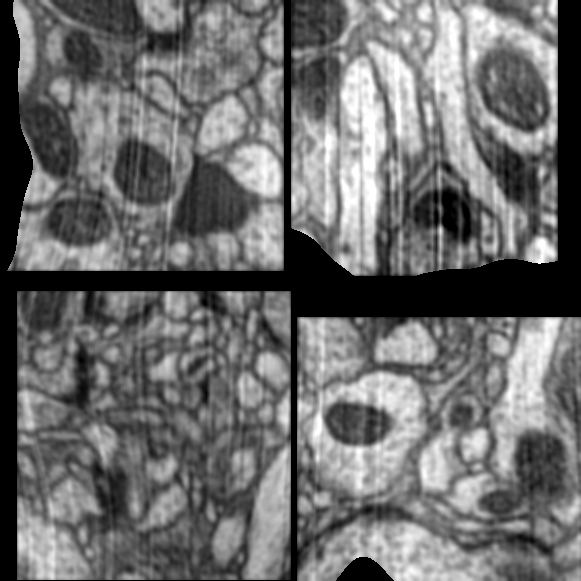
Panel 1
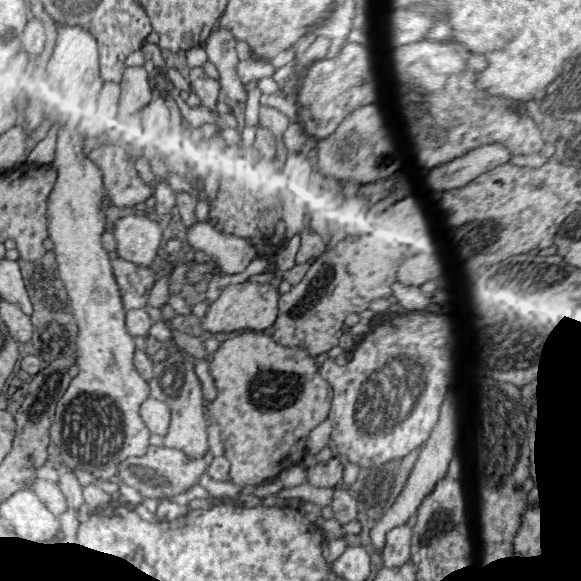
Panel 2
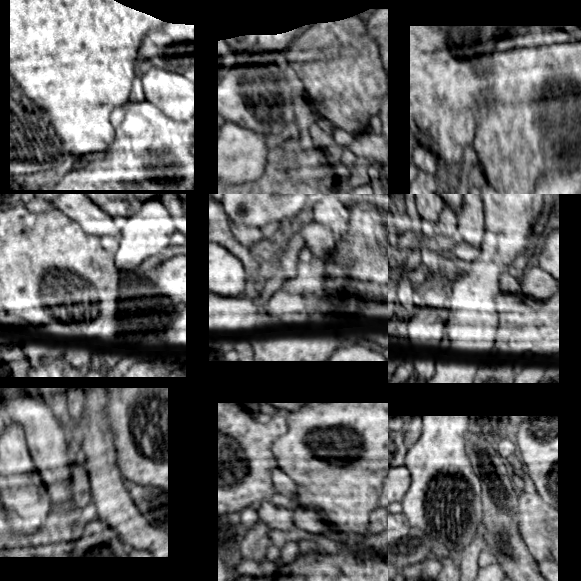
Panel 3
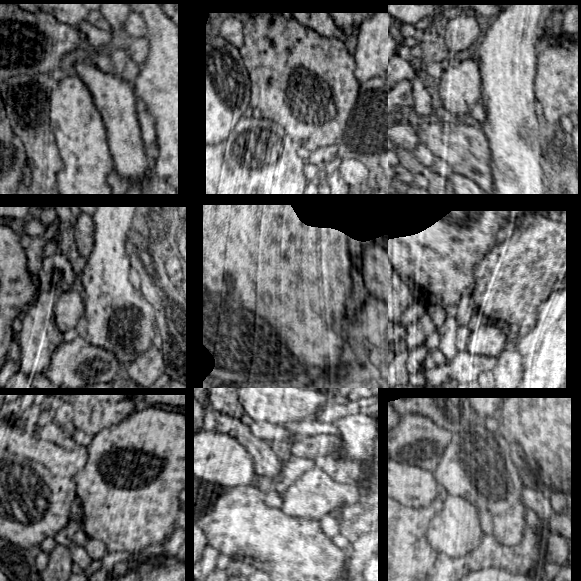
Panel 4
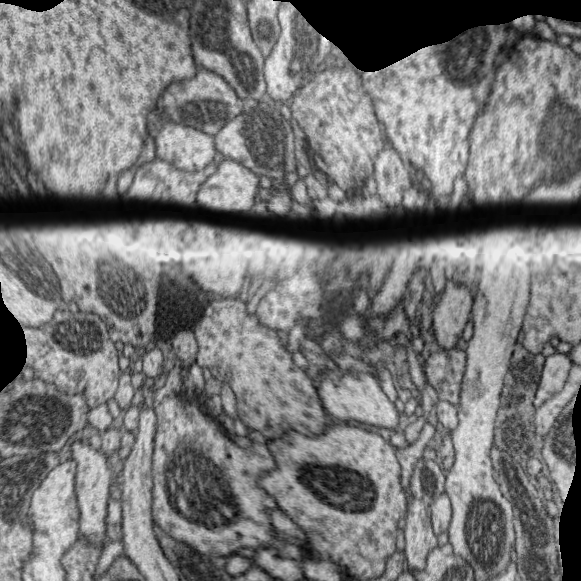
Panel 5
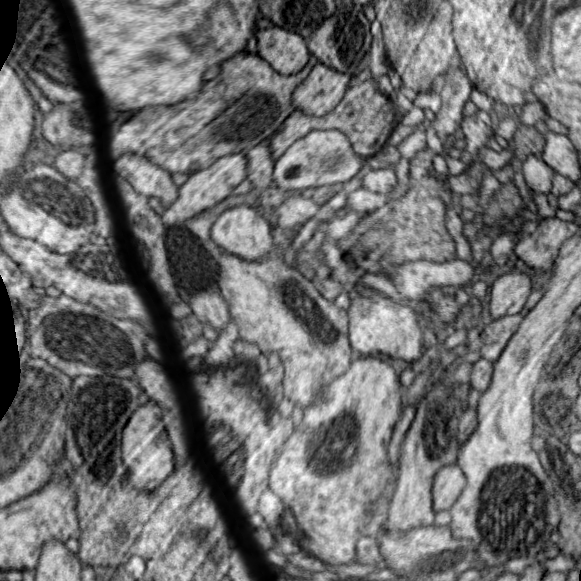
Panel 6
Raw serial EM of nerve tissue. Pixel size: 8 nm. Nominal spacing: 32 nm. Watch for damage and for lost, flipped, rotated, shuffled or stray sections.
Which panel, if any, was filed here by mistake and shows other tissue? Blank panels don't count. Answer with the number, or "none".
none

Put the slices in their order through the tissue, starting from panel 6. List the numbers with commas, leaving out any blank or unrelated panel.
6, 2, 3, 5, 1, 4

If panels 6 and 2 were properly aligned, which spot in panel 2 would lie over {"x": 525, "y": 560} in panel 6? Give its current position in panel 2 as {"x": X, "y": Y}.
{"x": 76, "y": 473}

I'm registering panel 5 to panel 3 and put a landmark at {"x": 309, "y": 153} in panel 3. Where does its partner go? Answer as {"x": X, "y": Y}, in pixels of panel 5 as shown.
{"x": 301, "y": 202}

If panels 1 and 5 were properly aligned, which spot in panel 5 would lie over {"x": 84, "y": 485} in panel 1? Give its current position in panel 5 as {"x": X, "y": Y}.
{"x": 311, "y": 281}

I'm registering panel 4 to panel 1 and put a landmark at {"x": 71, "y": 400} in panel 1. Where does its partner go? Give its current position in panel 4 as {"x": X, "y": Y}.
{"x": 324, "y": 391}

